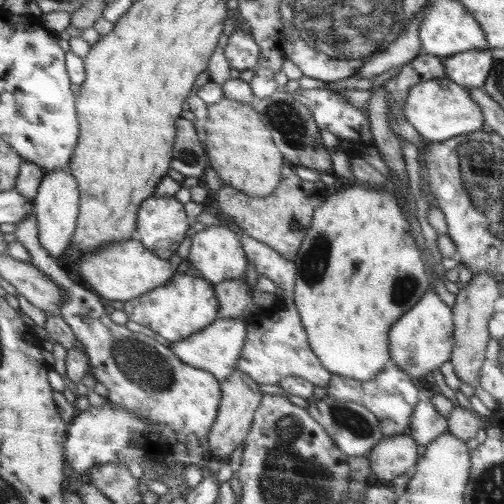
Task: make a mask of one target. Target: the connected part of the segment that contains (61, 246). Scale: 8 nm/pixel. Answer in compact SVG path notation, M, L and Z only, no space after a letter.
M69 170L45 172L36 197L34 197L34 210L40 245L50 254L51 258L58 260L59 257L62 257L62 253L69 248L79 213L78 182Z

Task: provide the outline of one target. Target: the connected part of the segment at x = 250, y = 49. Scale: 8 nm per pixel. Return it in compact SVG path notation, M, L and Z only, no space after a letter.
M237 29L229 36L224 55L230 68L236 68L238 71L250 70L258 65L260 47L252 34Z

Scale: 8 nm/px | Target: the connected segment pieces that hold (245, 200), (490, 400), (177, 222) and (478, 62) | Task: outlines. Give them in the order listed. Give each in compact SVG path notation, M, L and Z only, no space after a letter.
M287 163L281 169L280 181L270 195L250 196L228 184L222 184L215 199L222 213L229 216L248 236L265 243L285 259L294 260L310 228L314 209L326 201L327 194L327 191L317 188L314 182L300 180Z
M476 273L473 275L469 283L465 283L464 287L459 290L456 295L453 310L454 324L454 348L452 348L452 356L450 360L453 363L454 372L462 383L475 388L474 394L493 412L499 408L499 402L491 394L486 393L479 384L480 369L485 359L485 352L488 341L491 339L488 330L488 320L494 314L494 302L503 296L501 285L498 277L490 275L490 273Z
M152 196L142 202L138 207L137 230L132 235L133 240L138 240L146 249L162 259L170 257L178 251L180 243L193 231L191 220L184 212L184 205L176 197Z
M491 49L459 52L443 59L445 76L466 89L482 87L494 64Z

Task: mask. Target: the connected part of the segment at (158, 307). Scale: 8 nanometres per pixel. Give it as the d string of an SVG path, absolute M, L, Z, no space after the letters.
M194 271L172 275L170 282L138 296L124 301L122 310L128 320L144 326L151 335L160 335L170 342L180 342L195 332L206 328L218 317L218 298L214 293L214 283Z

